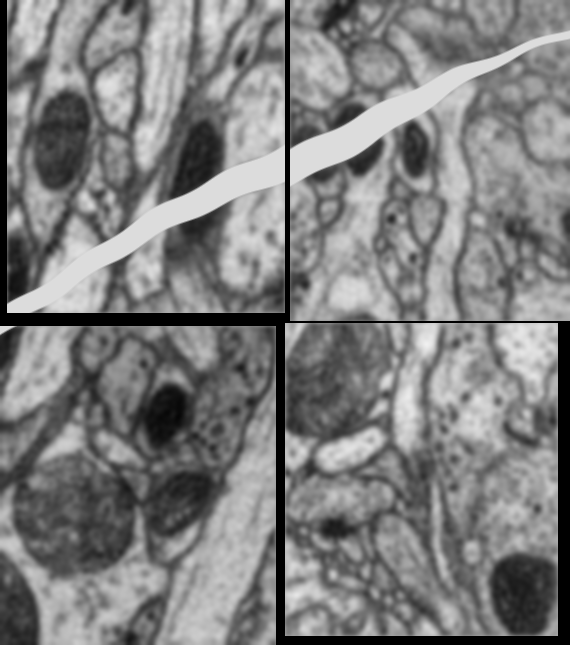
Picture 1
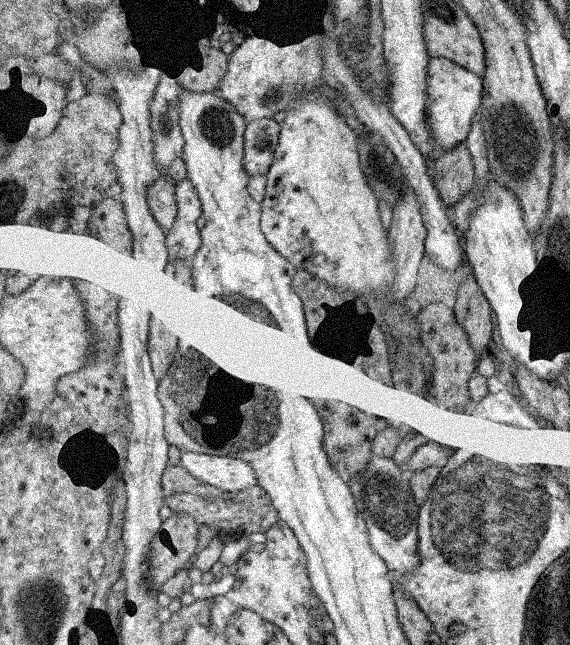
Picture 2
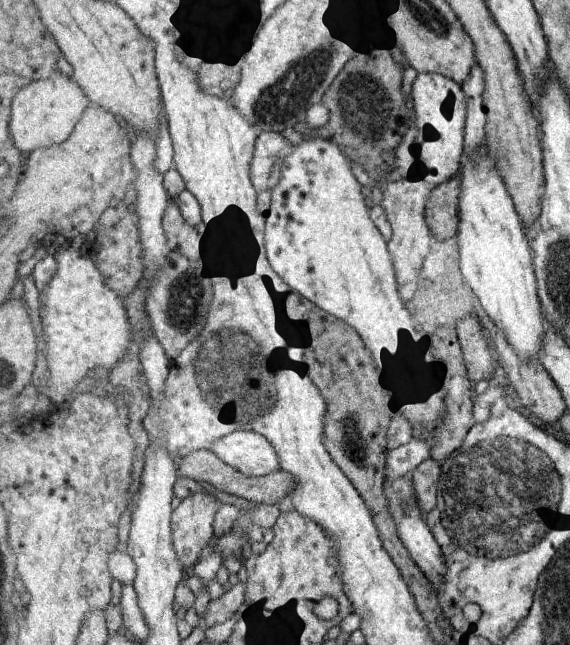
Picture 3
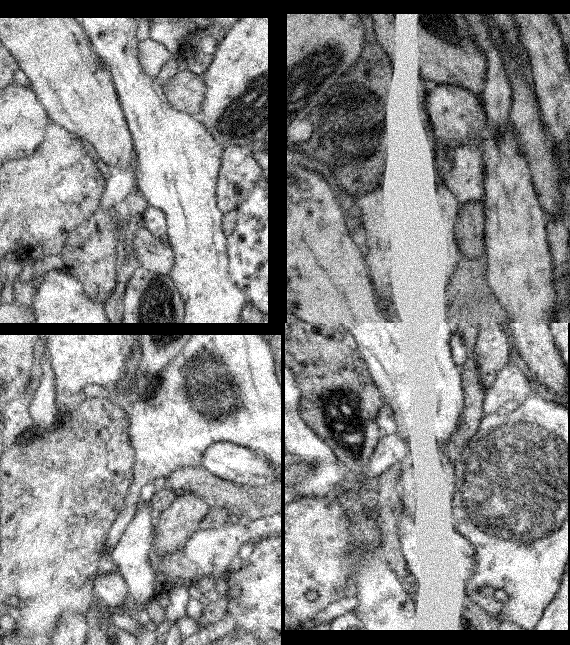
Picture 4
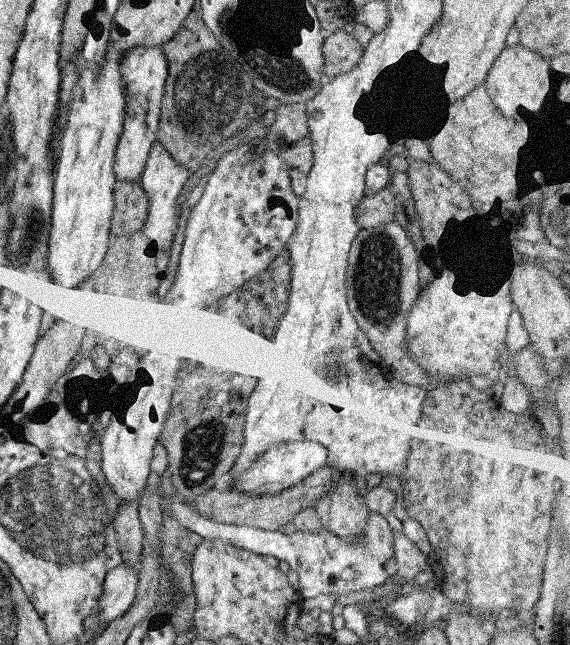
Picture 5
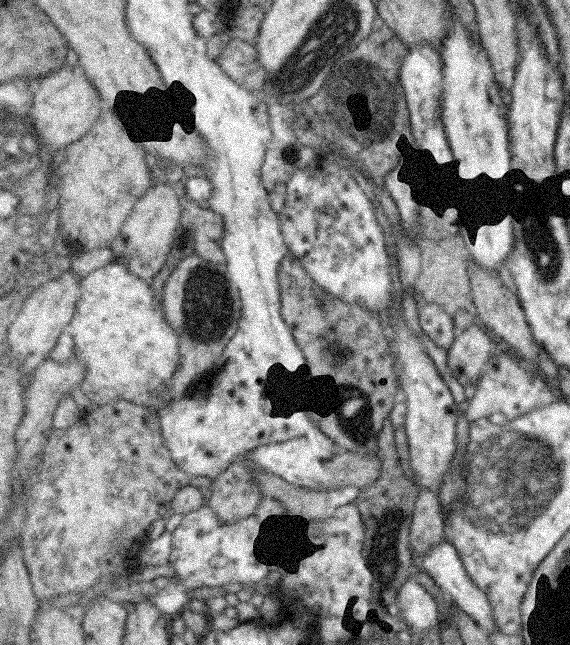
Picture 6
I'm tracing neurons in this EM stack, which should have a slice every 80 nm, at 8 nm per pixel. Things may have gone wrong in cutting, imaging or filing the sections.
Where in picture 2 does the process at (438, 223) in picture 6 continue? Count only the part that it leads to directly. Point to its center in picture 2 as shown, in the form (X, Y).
(455, 172)

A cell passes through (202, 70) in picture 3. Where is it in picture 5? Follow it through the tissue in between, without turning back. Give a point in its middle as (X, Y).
(339, 53)

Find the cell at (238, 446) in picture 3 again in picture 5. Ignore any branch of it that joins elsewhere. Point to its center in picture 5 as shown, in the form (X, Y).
(279, 467)

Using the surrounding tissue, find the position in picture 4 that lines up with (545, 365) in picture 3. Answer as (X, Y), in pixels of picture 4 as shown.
(559, 350)

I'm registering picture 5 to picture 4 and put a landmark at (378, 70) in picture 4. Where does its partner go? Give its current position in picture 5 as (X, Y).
(189, 37)

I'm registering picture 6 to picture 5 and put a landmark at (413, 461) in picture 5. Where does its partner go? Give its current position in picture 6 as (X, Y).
(160, 469)

